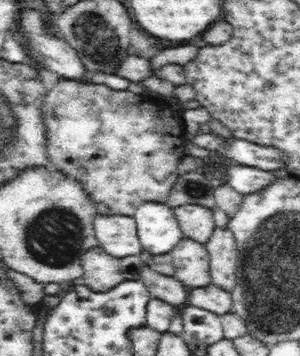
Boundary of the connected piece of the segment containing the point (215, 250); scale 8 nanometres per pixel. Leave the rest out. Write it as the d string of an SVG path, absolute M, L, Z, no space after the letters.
M215 228L205 243L210 258L211 283L231 292L237 281L240 249L232 230Z

